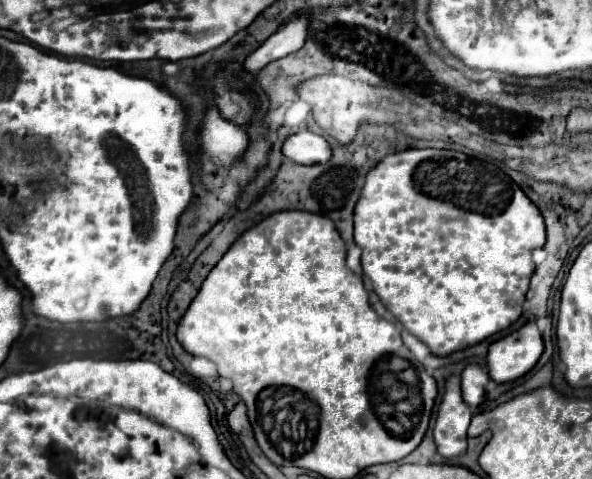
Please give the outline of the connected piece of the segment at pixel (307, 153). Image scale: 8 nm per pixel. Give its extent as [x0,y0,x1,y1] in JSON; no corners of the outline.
[282,131,332,165]

